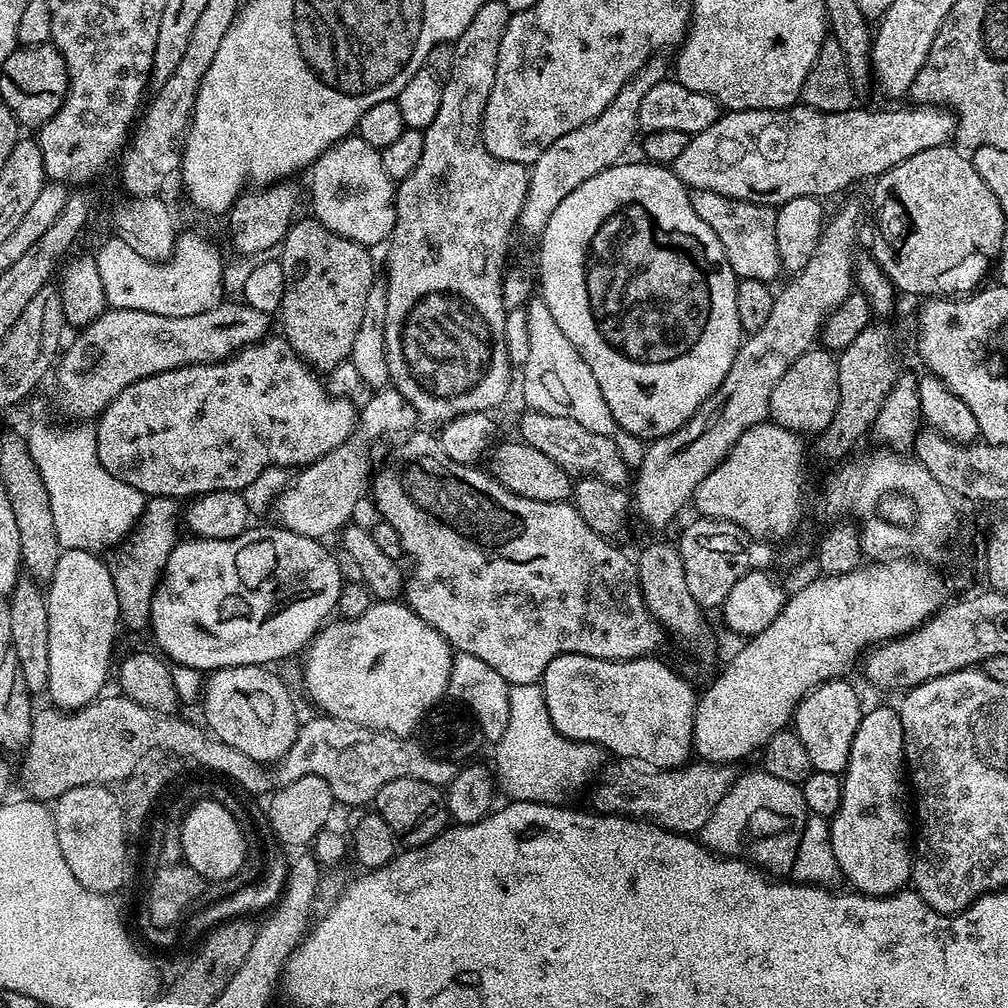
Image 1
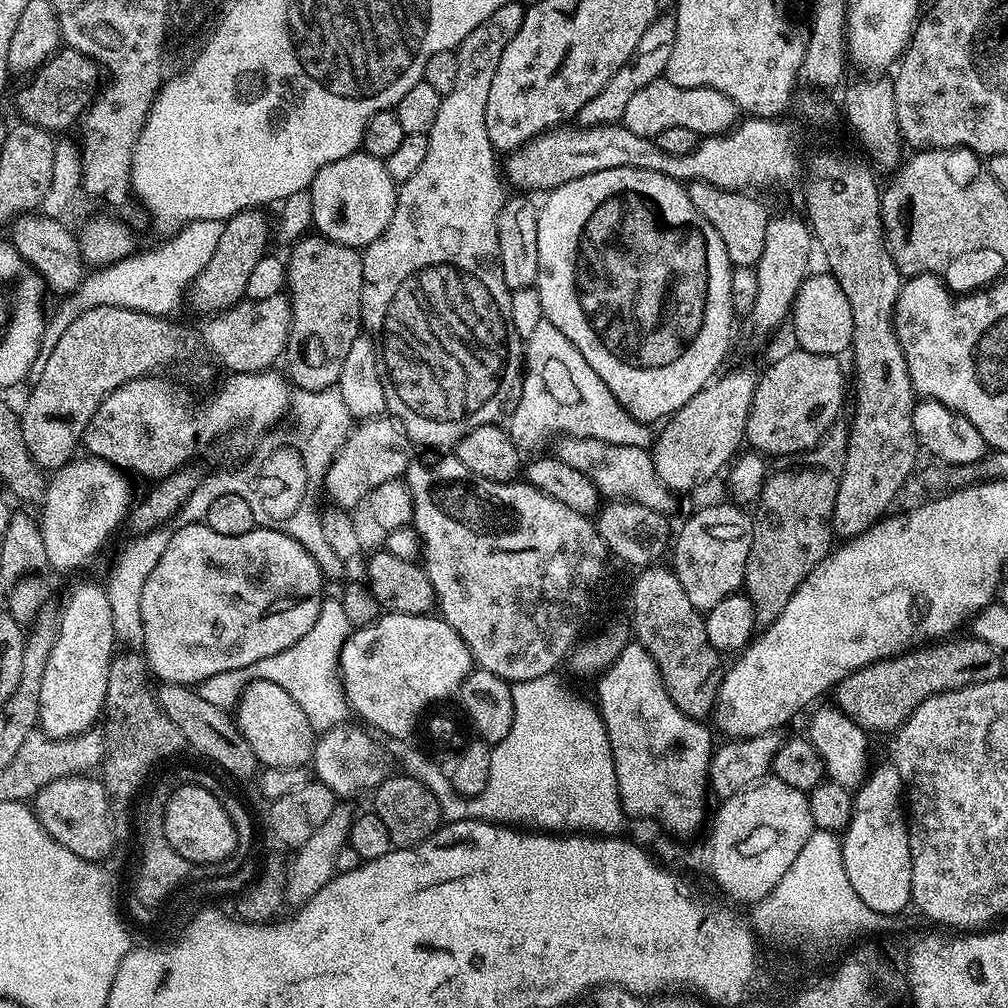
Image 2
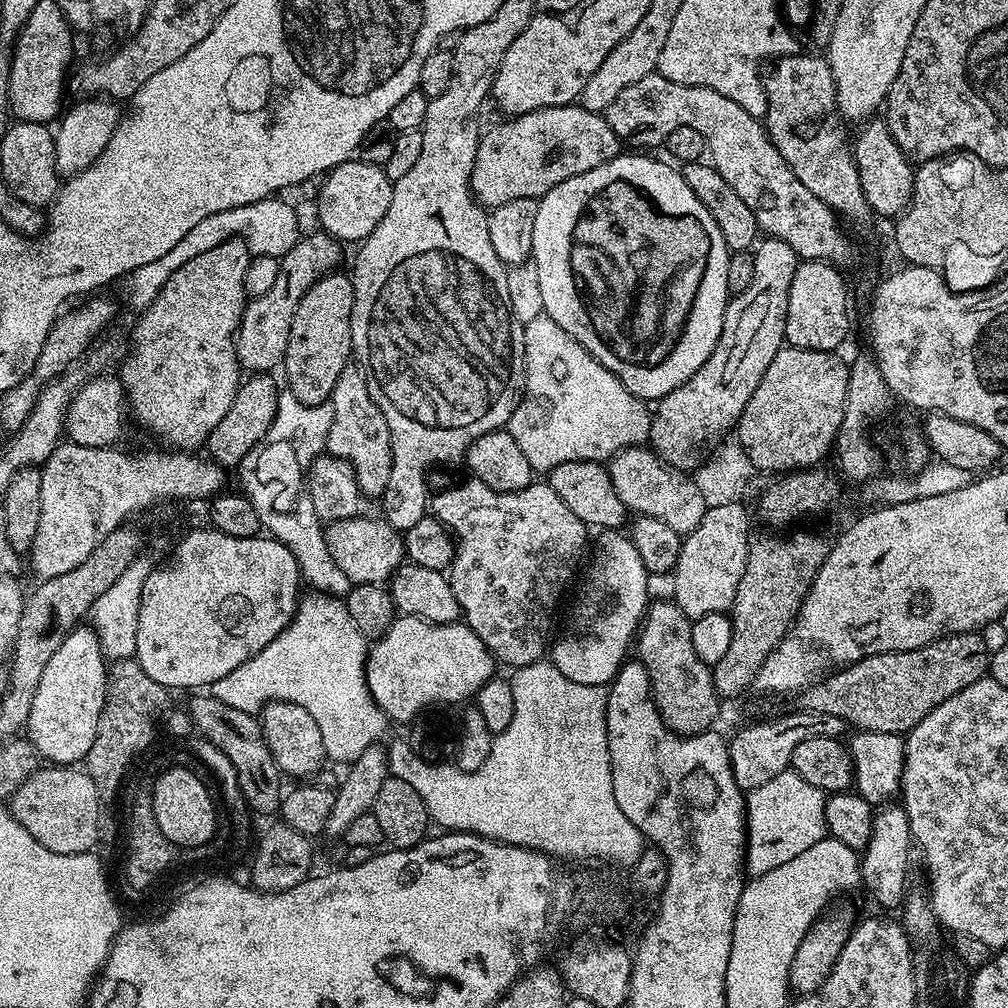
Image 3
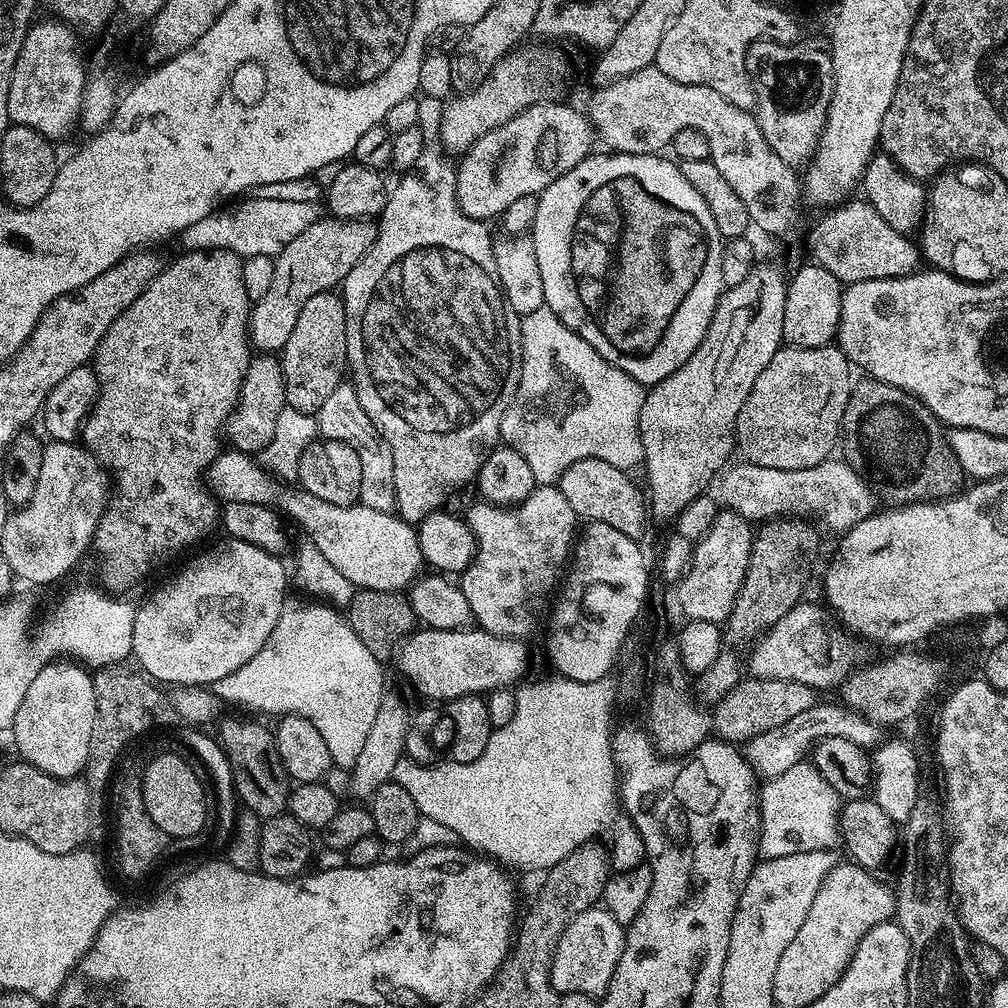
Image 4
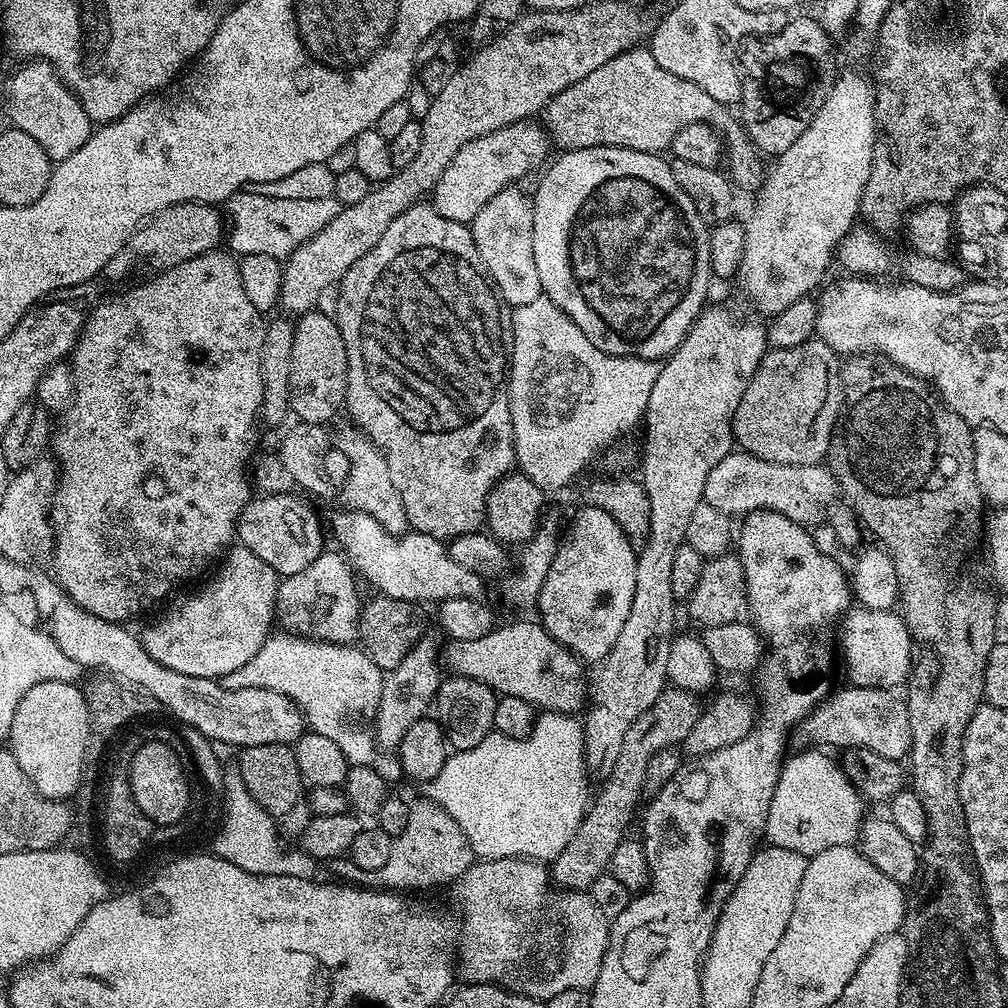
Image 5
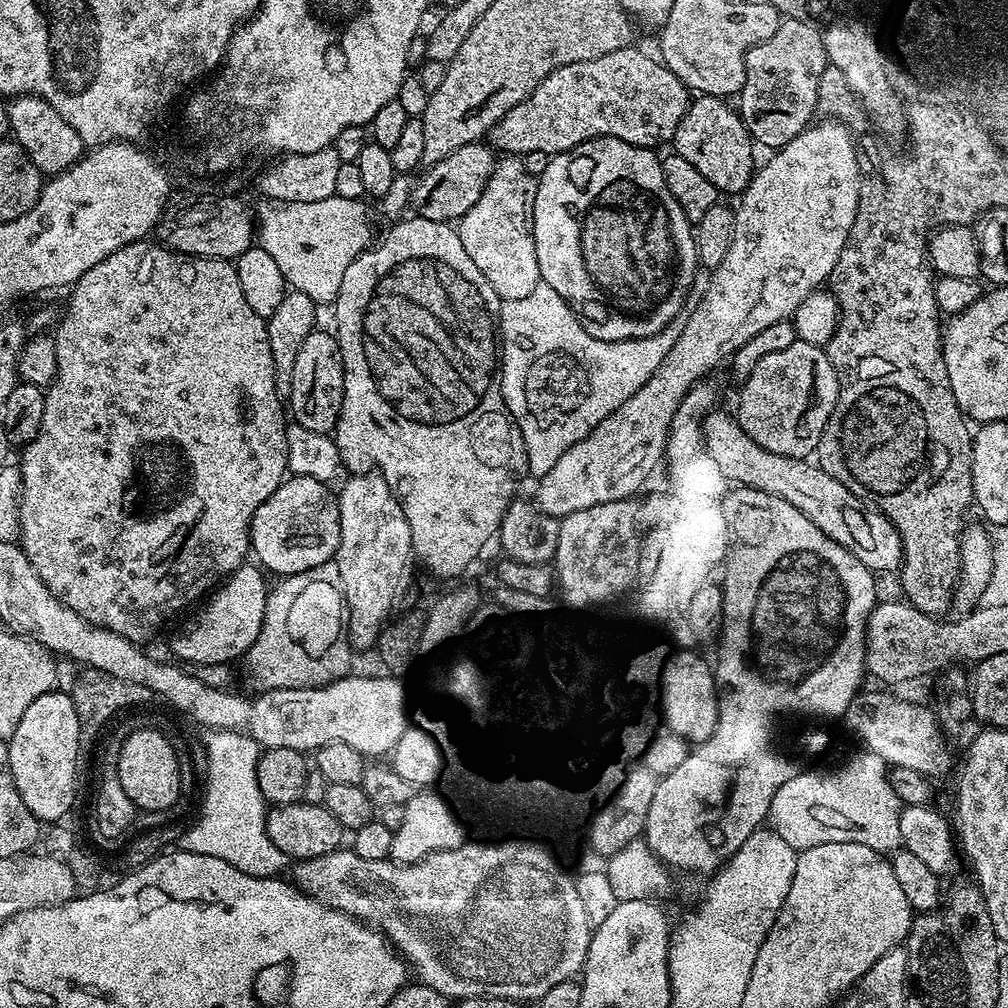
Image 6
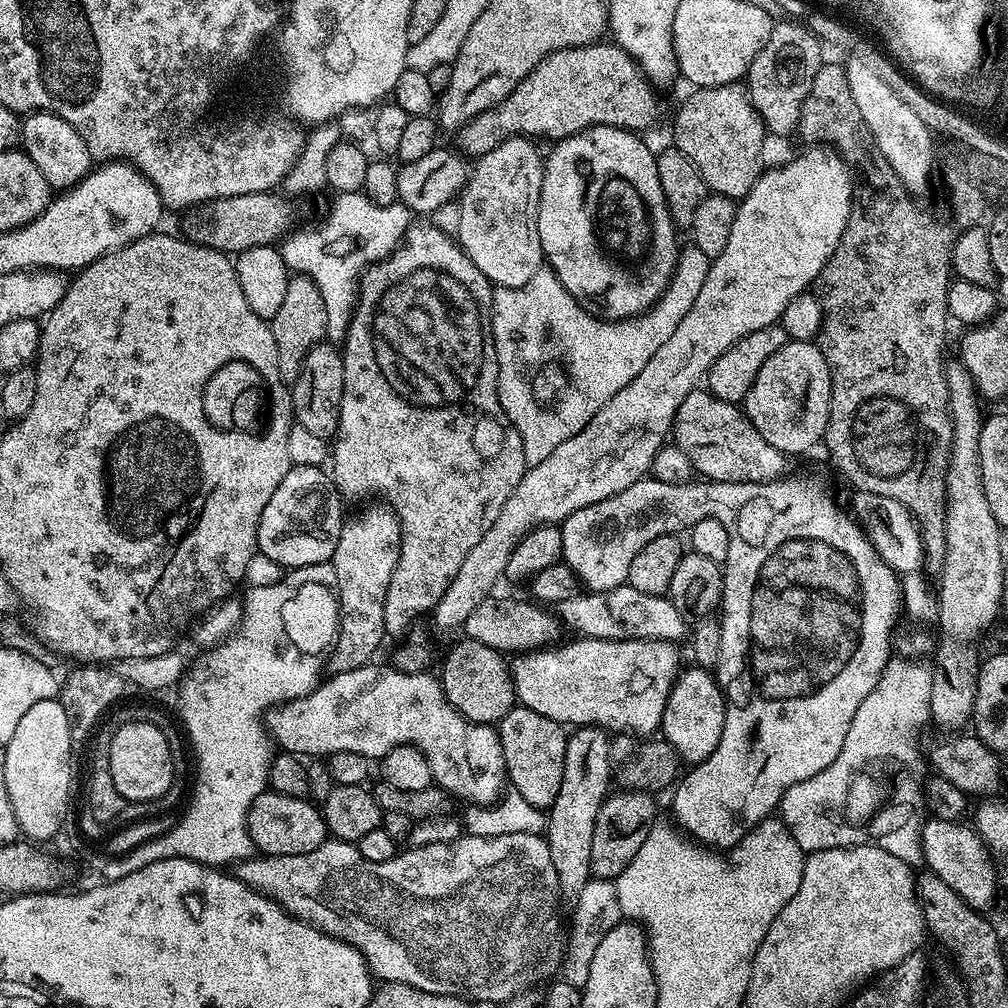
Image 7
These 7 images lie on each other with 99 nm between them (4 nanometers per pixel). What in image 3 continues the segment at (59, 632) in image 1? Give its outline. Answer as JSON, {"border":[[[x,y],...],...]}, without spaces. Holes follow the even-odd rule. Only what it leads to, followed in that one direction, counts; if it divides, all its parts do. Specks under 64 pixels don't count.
{"border":[[[88,626],[73,628],[64,637],[62,646],[54,650],[54,658],[46,662],[46,668],[42,670],[42,678],[38,681],[38,688],[34,690],[34,700],[30,702],[26,736],[36,752],[43,759],[44,756],[48,759],[45,761],[56,766],[72,766],[87,757],[90,746],[94,742],[94,734],[98,730],[100,711],[104,705],[104,683],[106,681],[108,681],[106,657],[95,631]]]}

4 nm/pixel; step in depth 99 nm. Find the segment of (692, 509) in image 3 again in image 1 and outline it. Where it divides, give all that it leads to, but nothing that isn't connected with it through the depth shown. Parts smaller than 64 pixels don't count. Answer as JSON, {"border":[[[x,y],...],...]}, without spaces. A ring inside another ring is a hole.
{"border":[[[524,410],[520,416],[519,439],[534,446],[534,450],[542,450],[546,458],[558,462],[558,466],[562,466],[562,470],[566,470],[573,477],[592,477],[621,486],[629,483],[630,469],[618,446],[614,446],[614,442],[606,434],[594,434],[594,430],[586,430],[586,426],[574,422],[574,418],[558,418],[558,414]]]}

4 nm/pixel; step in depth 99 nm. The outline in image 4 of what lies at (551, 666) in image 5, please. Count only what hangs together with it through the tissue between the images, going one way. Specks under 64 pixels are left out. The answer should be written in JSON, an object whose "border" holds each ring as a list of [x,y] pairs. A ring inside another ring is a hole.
{"border":[[[416,630],[404,641],[404,672],[420,688],[422,695],[443,698],[475,696],[485,690],[512,688],[525,679],[528,648],[523,639],[506,640],[483,630],[472,631]]]}

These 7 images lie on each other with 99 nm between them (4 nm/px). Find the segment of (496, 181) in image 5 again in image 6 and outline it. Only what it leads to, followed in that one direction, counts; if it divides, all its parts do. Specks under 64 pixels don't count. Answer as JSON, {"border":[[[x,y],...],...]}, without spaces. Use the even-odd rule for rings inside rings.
{"border":[[[477,142],[462,146],[454,150],[454,154],[427,165],[419,173],[420,181],[417,179],[412,186],[410,204],[415,215],[430,218],[434,222],[459,221],[466,210],[470,210],[470,206],[478,202],[493,168],[496,167],[497,159],[497,153],[487,143]]]}

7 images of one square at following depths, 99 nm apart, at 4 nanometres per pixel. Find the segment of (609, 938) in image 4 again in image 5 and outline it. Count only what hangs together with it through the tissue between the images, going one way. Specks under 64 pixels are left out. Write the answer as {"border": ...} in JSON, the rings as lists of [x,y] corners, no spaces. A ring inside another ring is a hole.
{"border":[[[522,856],[475,862],[455,881],[454,887],[461,916],[458,972],[467,983],[499,984],[510,992],[546,1002],[554,994],[562,994],[562,990],[591,990],[598,982],[598,970],[602,970],[602,958],[608,949],[610,921],[587,891],[557,890],[550,883],[549,869],[541,861],[525,860]]]}

